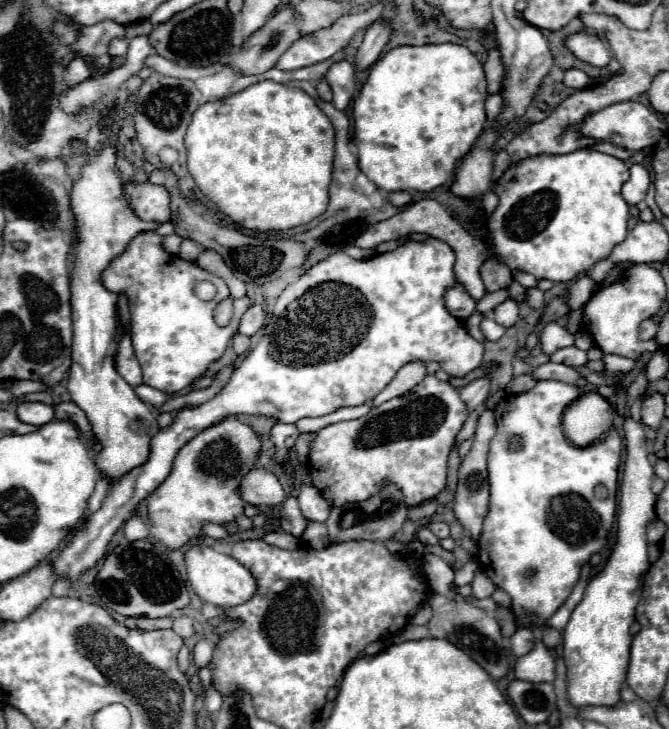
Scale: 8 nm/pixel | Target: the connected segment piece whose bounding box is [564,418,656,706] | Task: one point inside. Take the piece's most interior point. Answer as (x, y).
(597, 640)

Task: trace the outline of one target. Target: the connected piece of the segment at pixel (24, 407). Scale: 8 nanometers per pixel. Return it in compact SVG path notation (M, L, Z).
M24 402L18 406L16 414L22 422L26 424L34 424L34 426L42 426L54 420L54 404L44 404L44 402Z

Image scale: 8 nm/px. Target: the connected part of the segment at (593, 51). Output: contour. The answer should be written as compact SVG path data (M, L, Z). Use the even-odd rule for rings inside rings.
M578 32L578 34L568 36L564 44L576 58L580 58L580 60L592 64L592 66L604 68L612 60L612 54L610 54L606 42L602 42L596 34Z

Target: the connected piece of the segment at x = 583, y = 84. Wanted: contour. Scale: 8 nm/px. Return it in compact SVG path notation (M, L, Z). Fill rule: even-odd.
M570 68L564 72L564 80L562 84L570 86L570 88L576 88L576 90L582 90L582 88L588 88L592 84L592 78L582 72L582 70L576 70L576 68Z

